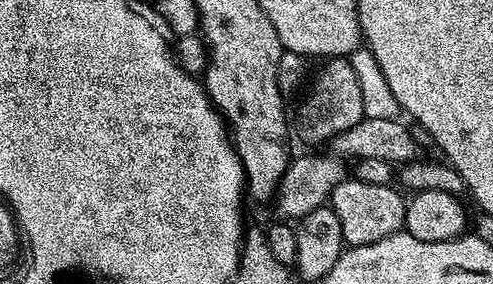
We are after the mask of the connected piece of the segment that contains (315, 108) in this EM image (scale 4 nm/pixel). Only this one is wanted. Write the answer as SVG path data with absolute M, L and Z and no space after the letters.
M330 59L325 62L326 65L318 74L314 77L314 82L310 85L310 90L306 93L306 98L298 105L298 129L296 125L296 133L303 137L304 140L310 144L310 147L322 147L325 146L330 140L332 140L336 135L340 135L340 131L348 131L348 127L356 127L356 123L360 123L360 119L364 117L364 98L360 96L360 83L356 83L356 71L352 71L349 60L346 59Z

